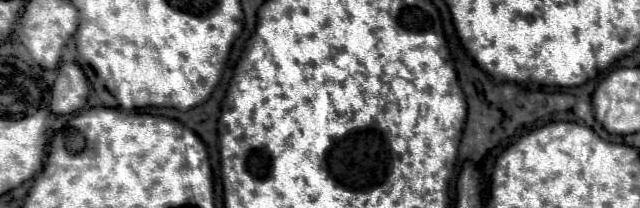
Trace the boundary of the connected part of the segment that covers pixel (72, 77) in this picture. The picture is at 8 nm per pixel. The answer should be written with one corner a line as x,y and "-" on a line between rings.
74,62
60,64
58,78
52,86
50,110
54,114
72,114
86,104
88,98
88,80
82,68

